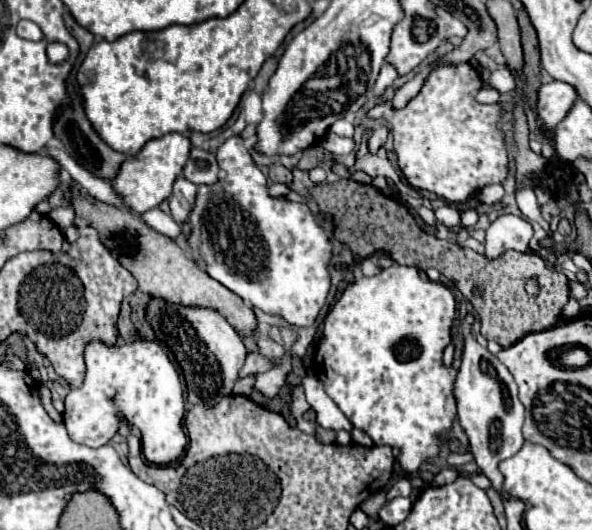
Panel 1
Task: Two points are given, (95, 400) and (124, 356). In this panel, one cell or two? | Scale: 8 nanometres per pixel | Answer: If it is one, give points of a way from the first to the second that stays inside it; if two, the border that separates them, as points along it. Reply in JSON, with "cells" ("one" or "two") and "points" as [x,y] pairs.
{"cells":"one","points":[[93,394]]}

